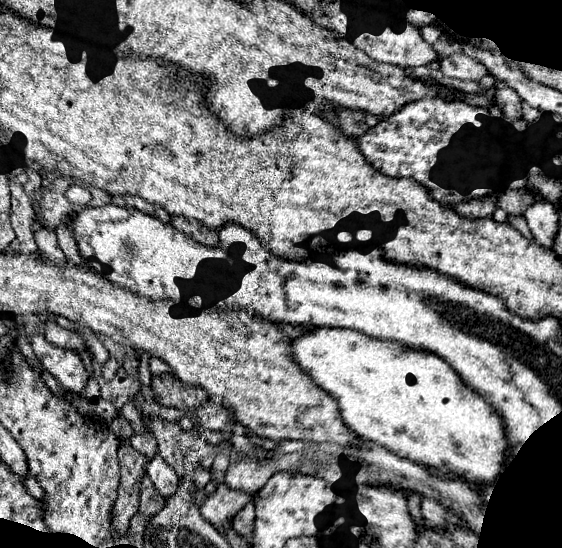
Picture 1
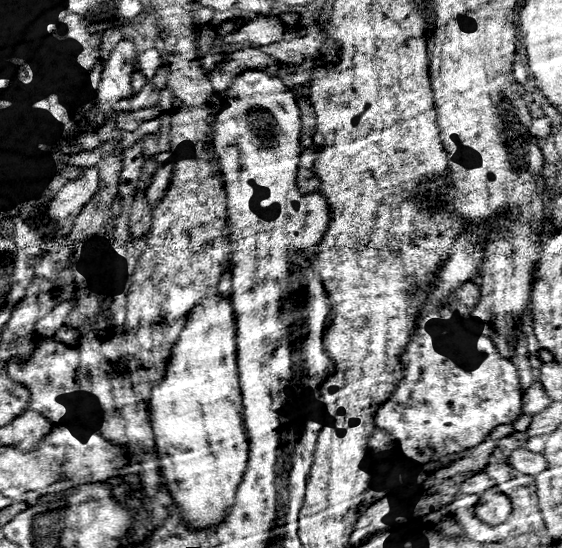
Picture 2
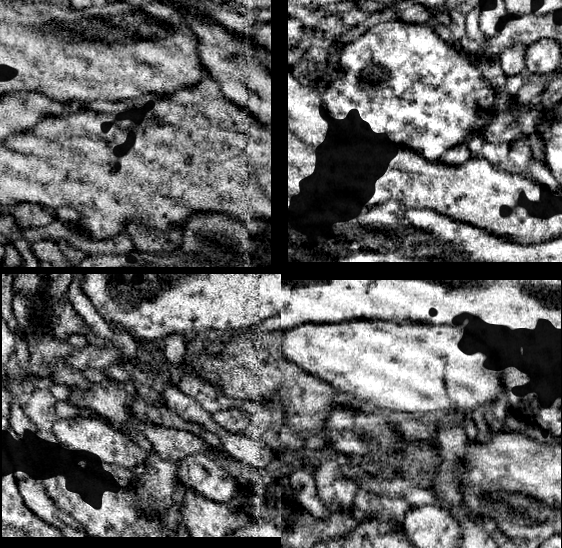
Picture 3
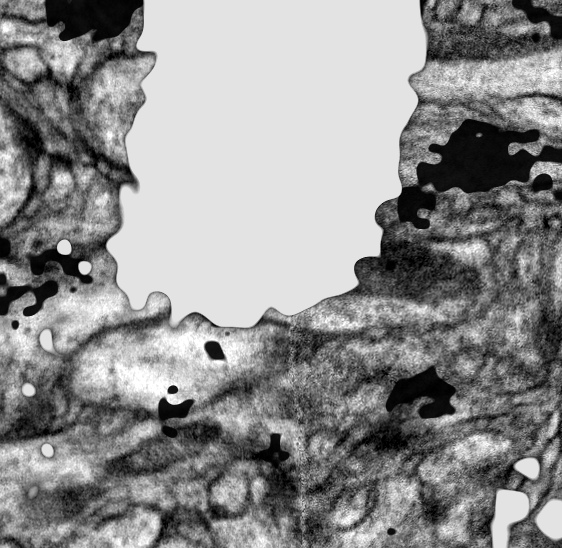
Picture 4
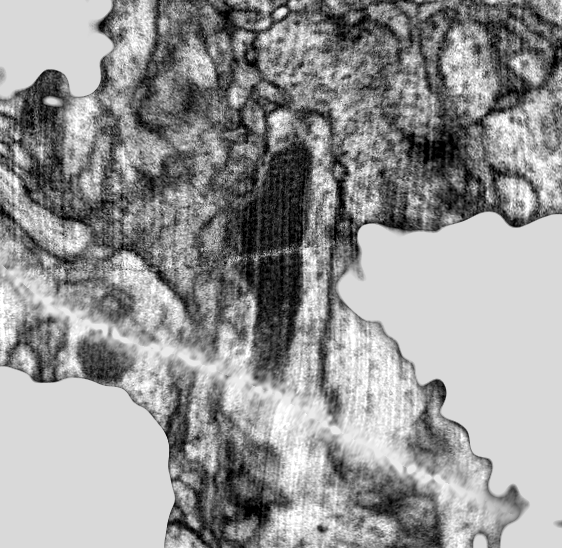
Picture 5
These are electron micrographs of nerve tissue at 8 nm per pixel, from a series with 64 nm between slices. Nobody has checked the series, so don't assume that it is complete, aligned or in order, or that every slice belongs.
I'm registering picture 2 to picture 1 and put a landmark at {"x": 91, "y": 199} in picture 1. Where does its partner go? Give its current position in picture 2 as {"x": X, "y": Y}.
{"x": 293, "y": 79}

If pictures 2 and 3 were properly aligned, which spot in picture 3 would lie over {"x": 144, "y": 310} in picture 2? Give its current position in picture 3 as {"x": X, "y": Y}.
{"x": 309, "y": 414}

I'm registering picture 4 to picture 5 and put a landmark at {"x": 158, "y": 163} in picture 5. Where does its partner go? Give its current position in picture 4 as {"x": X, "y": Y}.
{"x": 425, "y": 134}

